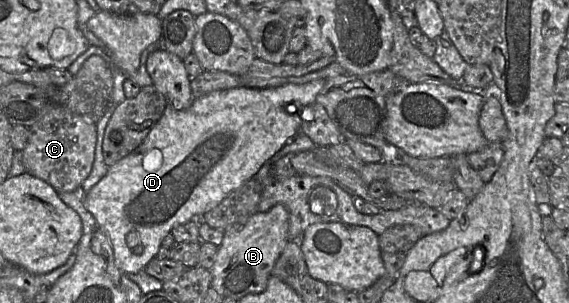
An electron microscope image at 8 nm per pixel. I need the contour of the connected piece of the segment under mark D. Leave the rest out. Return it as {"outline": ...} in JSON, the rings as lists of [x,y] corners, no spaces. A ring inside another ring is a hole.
{"outline":[[[318,79],[279,87],[237,87],[214,91],[195,98],[185,110],[177,110],[168,103],[145,140],[132,153],[109,167],[105,176],[86,192],[85,208],[96,220],[97,228],[107,236],[117,268],[124,274],[143,271],[156,257],[163,238],[174,226],[203,215],[216,207],[230,192],[254,178],[287,140],[300,131],[302,113],[316,102],[325,81]]]}

